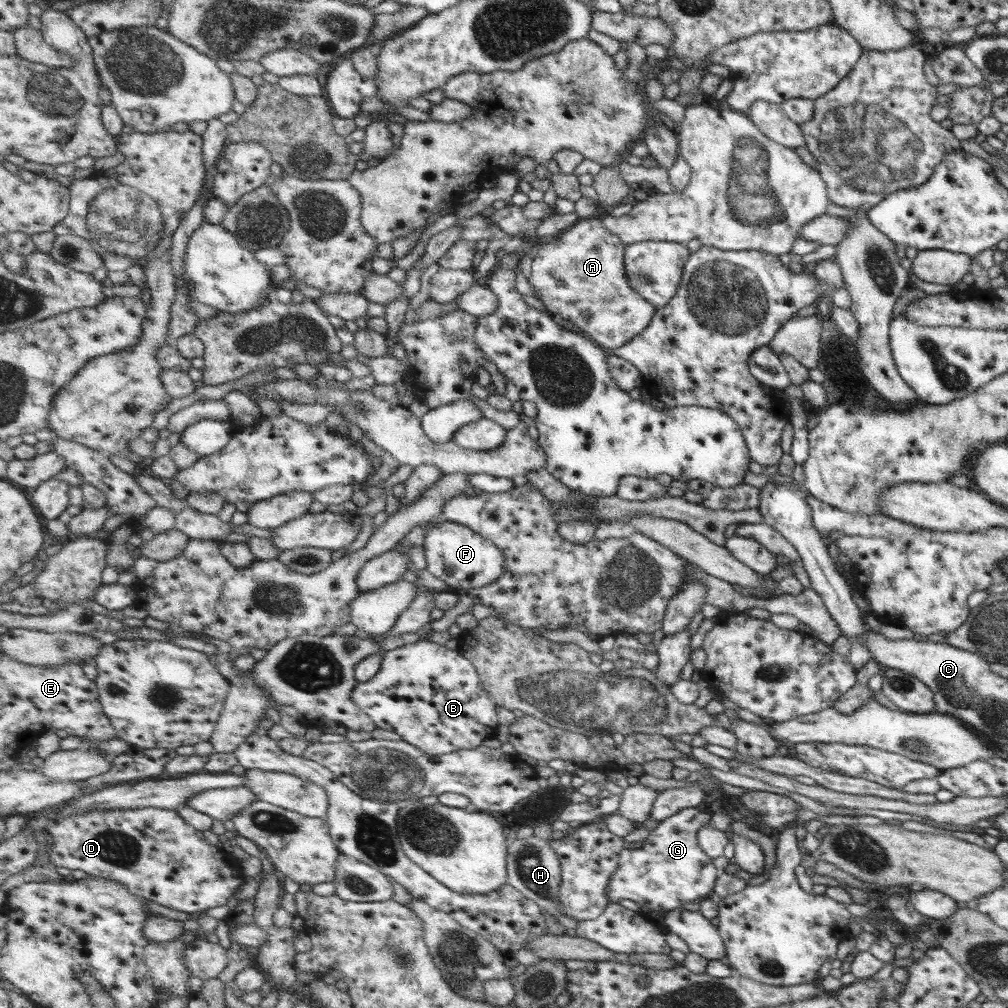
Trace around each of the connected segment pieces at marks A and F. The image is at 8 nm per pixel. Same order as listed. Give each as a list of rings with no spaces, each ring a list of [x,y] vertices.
[[[583,219],[542,242],[534,252],[531,274],[527,279],[539,295],[545,309],[569,320],[598,345],[616,349],[624,347],[652,323],[656,306],[638,293],[629,282],[625,266],[626,244],[620,236],[605,228],[603,220]]]
[[[441,520],[425,533],[426,570],[443,580],[454,591],[467,592],[472,588],[487,586],[500,578],[508,567],[508,558],[503,549],[492,540],[461,523]]]

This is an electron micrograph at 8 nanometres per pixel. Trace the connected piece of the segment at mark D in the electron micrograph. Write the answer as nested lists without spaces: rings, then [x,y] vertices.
[[[106,808],[83,814],[62,816],[51,822],[48,832],[53,838],[49,859],[57,867],[82,870],[88,876],[101,877],[125,884],[133,896],[157,902],[187,914],[195,914],[227,905],[246,880],[241,863],[216,845],[209,844],[203,831],[197,830],[176,810],[164,808]]]

